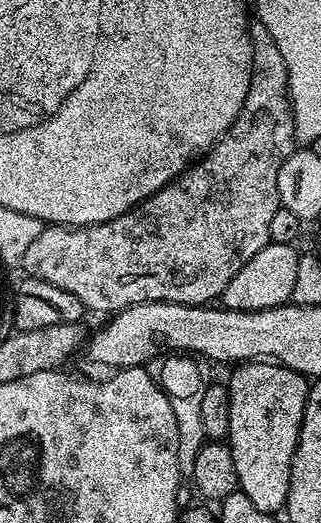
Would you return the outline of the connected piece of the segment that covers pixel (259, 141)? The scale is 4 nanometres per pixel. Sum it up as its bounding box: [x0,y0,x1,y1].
[22,19,297,315]

